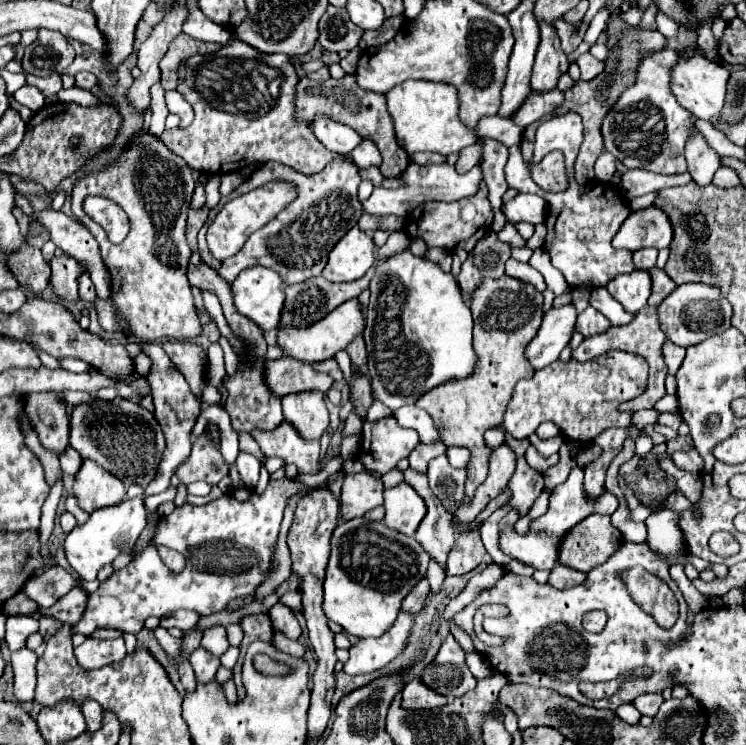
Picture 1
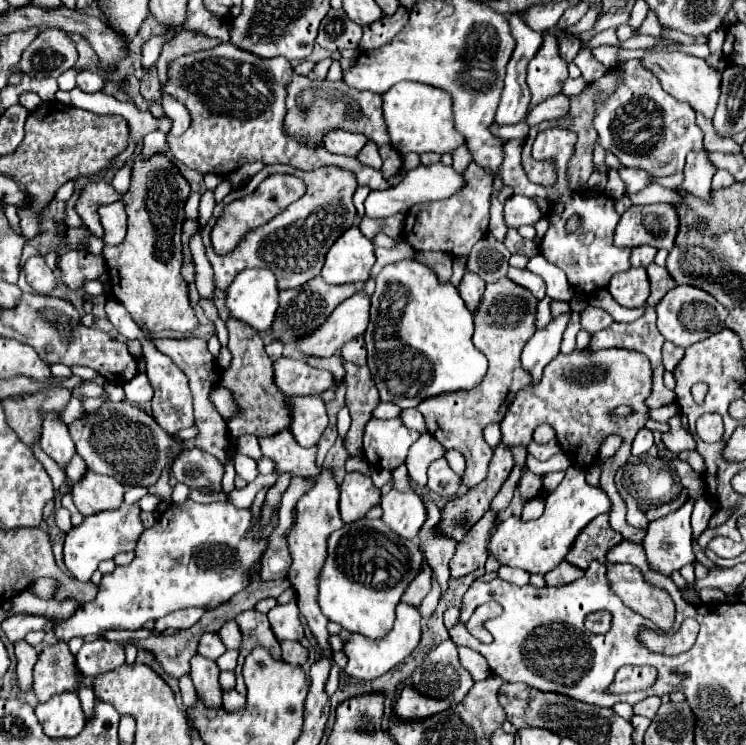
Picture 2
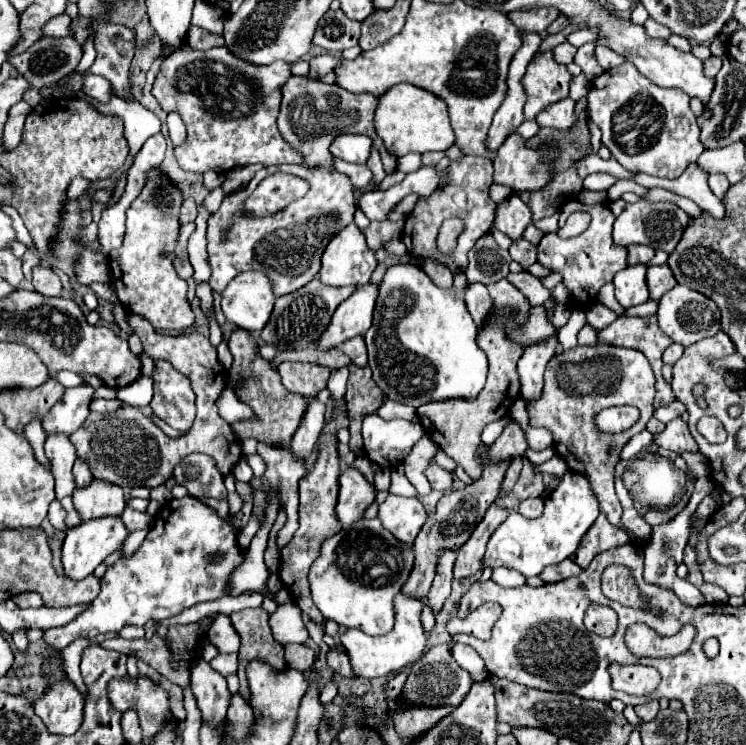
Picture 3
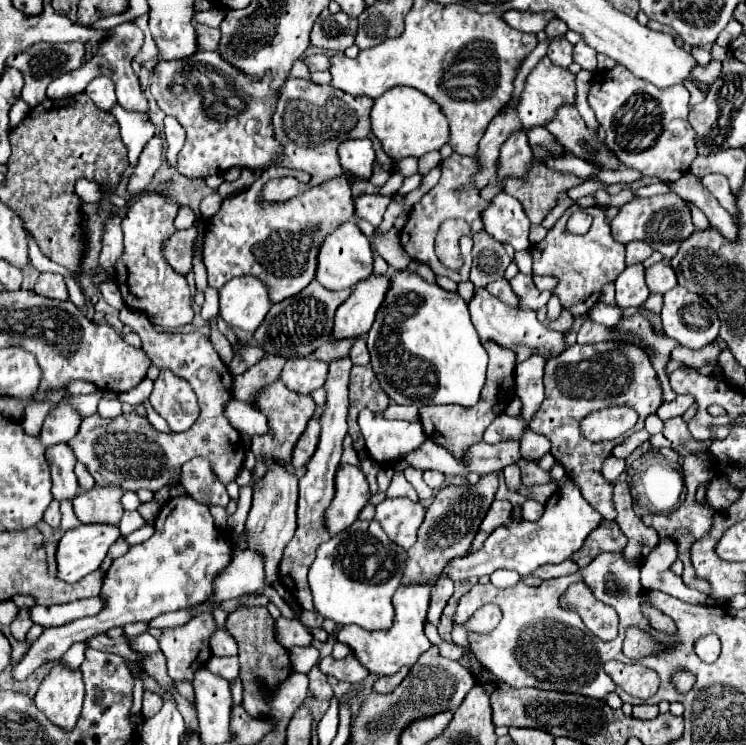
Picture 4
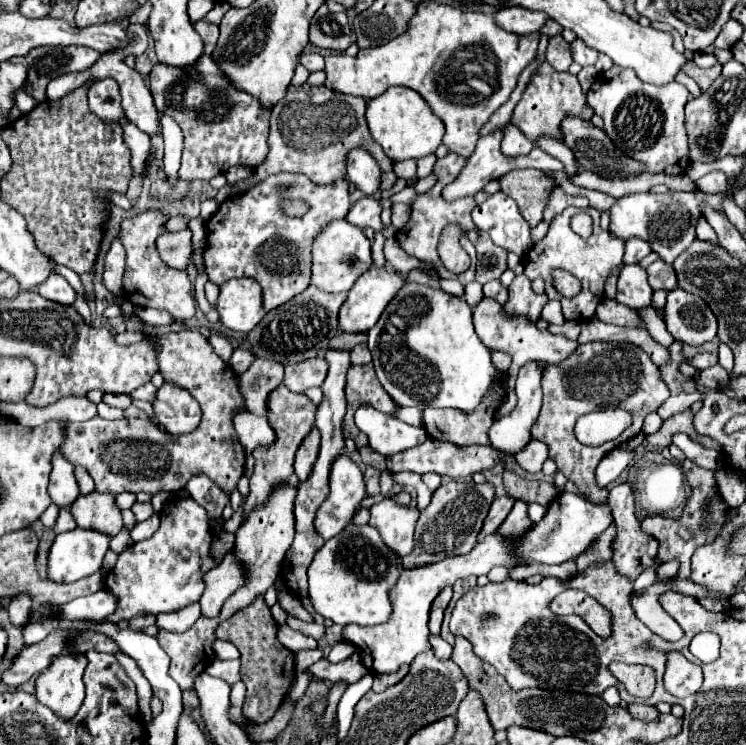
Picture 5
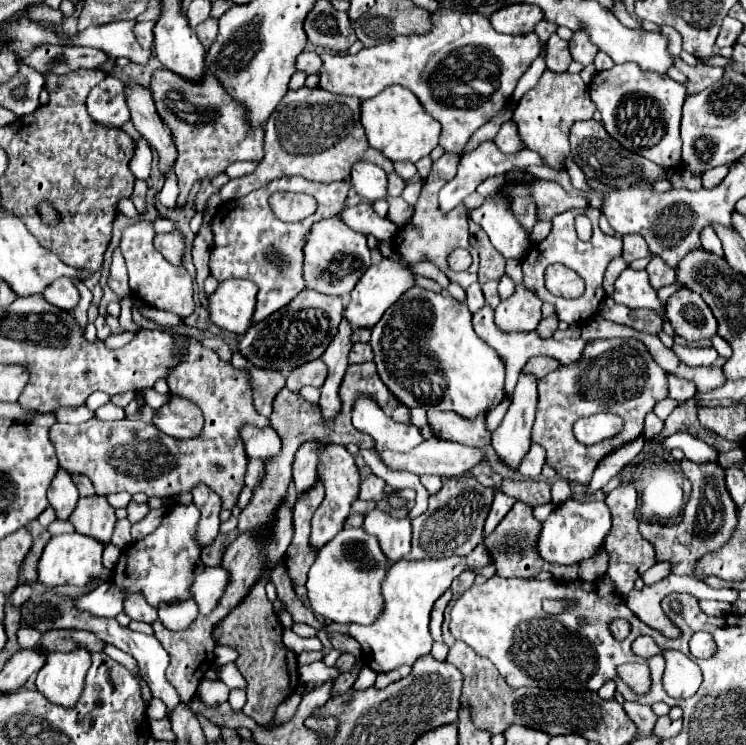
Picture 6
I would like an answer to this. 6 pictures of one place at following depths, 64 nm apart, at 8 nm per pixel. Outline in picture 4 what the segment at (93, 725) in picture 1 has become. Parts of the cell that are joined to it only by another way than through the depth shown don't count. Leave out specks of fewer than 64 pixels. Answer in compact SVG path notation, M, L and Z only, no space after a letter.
M76 642L65 652L60 662L64 666L76 670L84 661L86 649L87 645L85 642Z

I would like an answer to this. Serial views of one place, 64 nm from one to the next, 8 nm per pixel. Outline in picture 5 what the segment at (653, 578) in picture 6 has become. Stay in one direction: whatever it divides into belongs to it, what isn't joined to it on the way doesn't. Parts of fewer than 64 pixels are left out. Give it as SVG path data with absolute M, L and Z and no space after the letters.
M670 560L670 562L664 562L660 568L658 568L658 578L674 578L678 574L678 568L680 568L680 562L678 560Z

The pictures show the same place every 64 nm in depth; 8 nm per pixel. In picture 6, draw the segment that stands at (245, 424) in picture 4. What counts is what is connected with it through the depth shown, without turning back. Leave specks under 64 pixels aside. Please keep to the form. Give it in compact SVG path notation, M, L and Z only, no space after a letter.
M246 424L242 428L242 436L246 454L250 458L258 458L266 462L268 458L276 456L280 452L280 438L272 426L268 428L252 428L252 424Z

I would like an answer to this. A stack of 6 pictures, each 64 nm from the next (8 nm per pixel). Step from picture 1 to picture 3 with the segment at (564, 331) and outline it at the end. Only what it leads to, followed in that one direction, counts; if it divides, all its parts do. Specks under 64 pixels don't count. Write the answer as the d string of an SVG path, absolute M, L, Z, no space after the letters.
M554 334L548 340L536 342L524 350L522 358L518 360L520 380L522 380L520 394L524 398L536 400L542 394L542 376L544 376L548 360L556 354L556 346L558 346L558 338Z

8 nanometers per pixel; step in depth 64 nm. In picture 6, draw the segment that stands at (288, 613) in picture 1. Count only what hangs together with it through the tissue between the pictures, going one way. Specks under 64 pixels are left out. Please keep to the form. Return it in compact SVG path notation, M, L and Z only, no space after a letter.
M290 628L284 630L282 634L284 644L292 650L292 652L302 652L302 650L322 650L322 642L318 638L302 638L298 634L294 634Z

